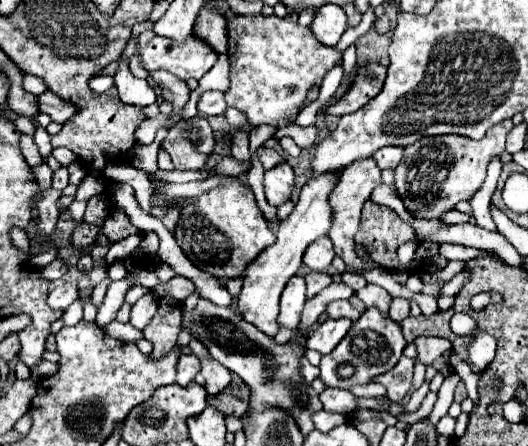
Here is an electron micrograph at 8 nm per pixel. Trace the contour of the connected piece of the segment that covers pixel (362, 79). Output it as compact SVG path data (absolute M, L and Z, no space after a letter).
M369 62L369 64L361 66L355 74L351 88L337 102L327 106L325 114L343 116L343 114L363 108L371 98L375 98L381 92L383 82L385 82L385 72L387 72L387 68L381 66L379 62Z

